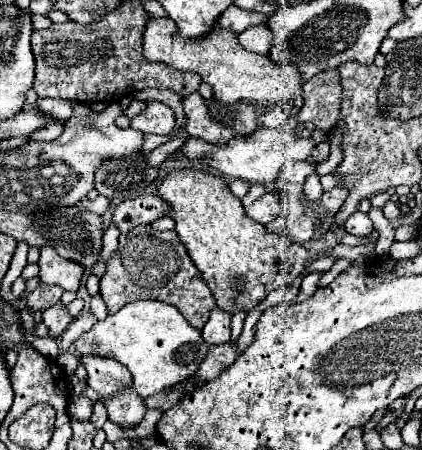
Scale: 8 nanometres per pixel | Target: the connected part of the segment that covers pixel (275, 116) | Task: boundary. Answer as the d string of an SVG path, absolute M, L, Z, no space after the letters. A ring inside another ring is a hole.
M276 107L276 109L268 111L266 115L262 115L262 117L260 117L260 123L262 123L264 127L272 129L272 127L280 127L280 125L284 125L286 119L288 119L288 115L286 115L284 107Z

